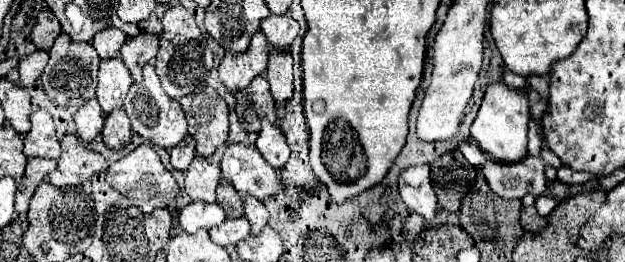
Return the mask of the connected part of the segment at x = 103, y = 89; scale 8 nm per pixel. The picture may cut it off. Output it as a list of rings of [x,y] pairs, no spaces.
[[[121,59],[101,61],[97,101],[103,109],[103,113],[111,113],[113,109],[123,105],[123,99],[127,97],[131,83],[133,83],[133,79]]]

